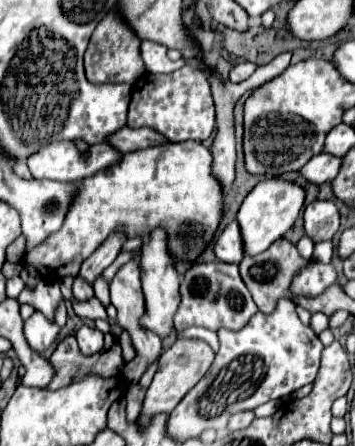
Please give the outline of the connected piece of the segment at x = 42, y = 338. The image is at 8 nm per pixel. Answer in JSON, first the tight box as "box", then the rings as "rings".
{"box":[25,311,61,351],"rings":[[[35,311],[25,321],[25,337],[35,351],[47,349],[57,339],[59,331],[61,331],[61,327],[55,321],[49,321],[41,311]]]}

